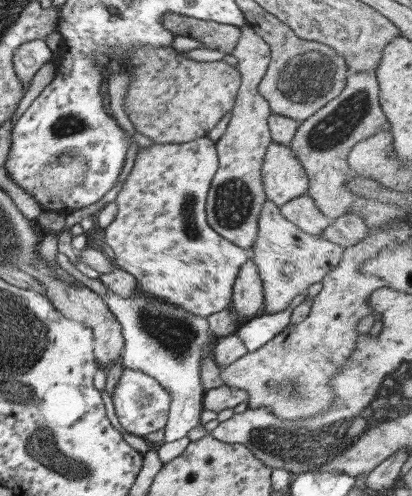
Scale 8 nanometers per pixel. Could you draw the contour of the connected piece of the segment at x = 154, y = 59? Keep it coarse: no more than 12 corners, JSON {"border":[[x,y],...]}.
{"border":[[168,48],[124,61],[124,112],[154,143],[206,137],[241,72]]}

